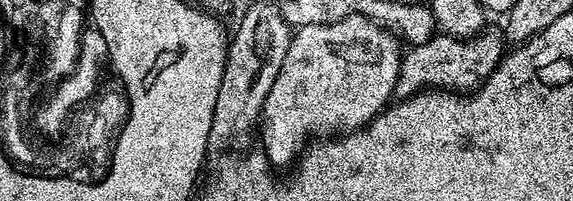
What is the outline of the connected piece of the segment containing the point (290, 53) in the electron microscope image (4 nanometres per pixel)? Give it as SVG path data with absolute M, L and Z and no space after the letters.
M346 16L343 20L335 24L314 24L304 28L294 29L289 50L285 50L285 62L281 62L281 70L277 70L277 78L273 78L273 86L265 98L265 106L261 113L261 126L263 124L263 145L261 151L267 157L268 165L283 168L286 164L294 165L298 161L304 148L308 147L311 138L334 138L340 134L354 132L363 127L371 120L375 119L384 108L388 107L389 101L395 96L395 83L399 77L399 61L401 59L401 40L394 31L388 30L364 16Z

